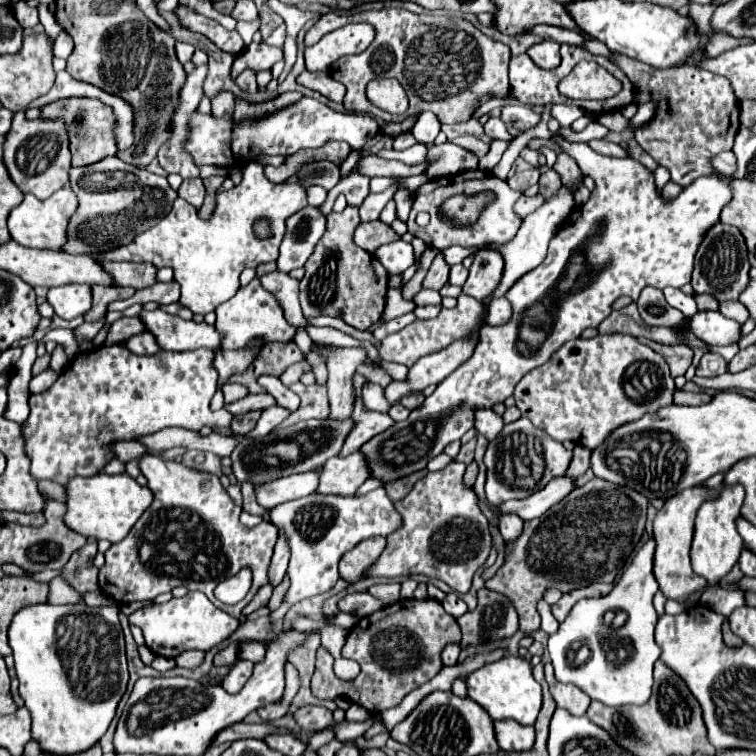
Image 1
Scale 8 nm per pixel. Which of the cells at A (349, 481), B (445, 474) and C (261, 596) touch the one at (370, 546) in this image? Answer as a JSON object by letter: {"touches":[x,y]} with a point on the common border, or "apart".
{"A":"apart","B":{"touches":[374,559]},"C":"apart"}

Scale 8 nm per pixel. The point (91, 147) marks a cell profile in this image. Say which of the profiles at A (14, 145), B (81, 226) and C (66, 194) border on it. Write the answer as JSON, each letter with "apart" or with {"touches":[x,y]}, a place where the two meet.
{"A":{"touches":[67,134]},"B":{"touches":[93,162]},"C":"apart"}

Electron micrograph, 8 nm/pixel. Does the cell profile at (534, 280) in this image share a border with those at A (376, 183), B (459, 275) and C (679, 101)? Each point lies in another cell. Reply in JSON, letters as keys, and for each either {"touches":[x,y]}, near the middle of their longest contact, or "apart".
{"A":"apart","B":"apart","C":{"touches":[698,177]}}

